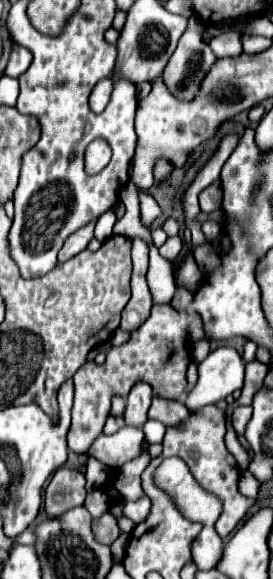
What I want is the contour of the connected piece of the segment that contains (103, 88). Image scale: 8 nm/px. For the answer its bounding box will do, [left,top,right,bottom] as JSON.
[89,79,113,113]

